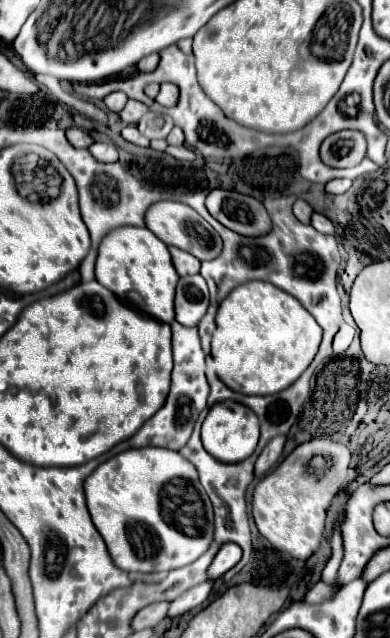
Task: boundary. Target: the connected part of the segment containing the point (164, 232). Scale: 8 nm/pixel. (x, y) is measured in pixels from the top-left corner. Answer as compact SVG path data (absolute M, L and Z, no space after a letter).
M179 201L153 203L145 213L145 225L165 245L179 247L179 249L195 255L199 261L215 259L221 253L221 237L217 235L217 231L195 209L191 209L185 203L179 203Z

